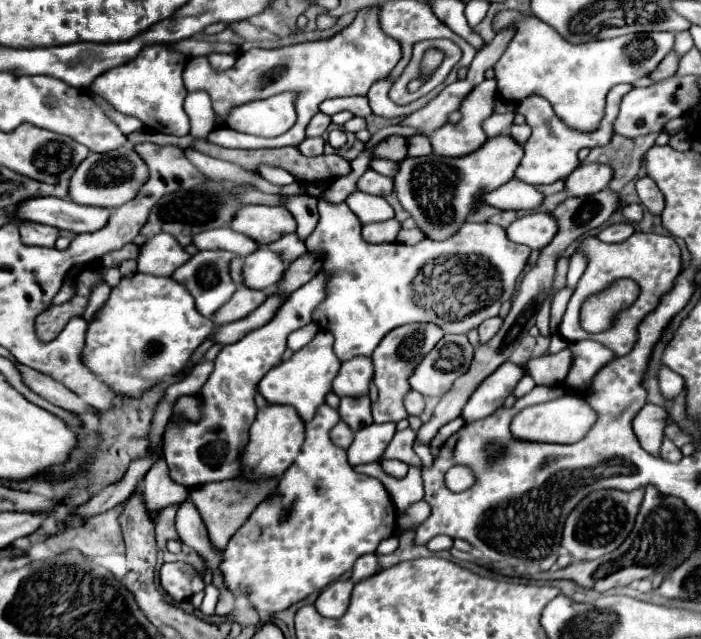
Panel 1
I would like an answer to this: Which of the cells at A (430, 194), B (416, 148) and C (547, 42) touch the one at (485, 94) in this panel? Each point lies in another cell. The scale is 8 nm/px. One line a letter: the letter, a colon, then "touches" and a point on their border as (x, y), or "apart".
A: touches (461, 155)
B: touches (430, 144)
C: touches (496, 87)

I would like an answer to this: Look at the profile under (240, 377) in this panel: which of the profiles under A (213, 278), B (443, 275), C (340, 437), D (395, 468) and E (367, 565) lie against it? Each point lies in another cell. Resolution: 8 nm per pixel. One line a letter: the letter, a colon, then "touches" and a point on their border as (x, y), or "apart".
A: apart
B: touches (323, 297)
C: apart
D: apart
E: apart

